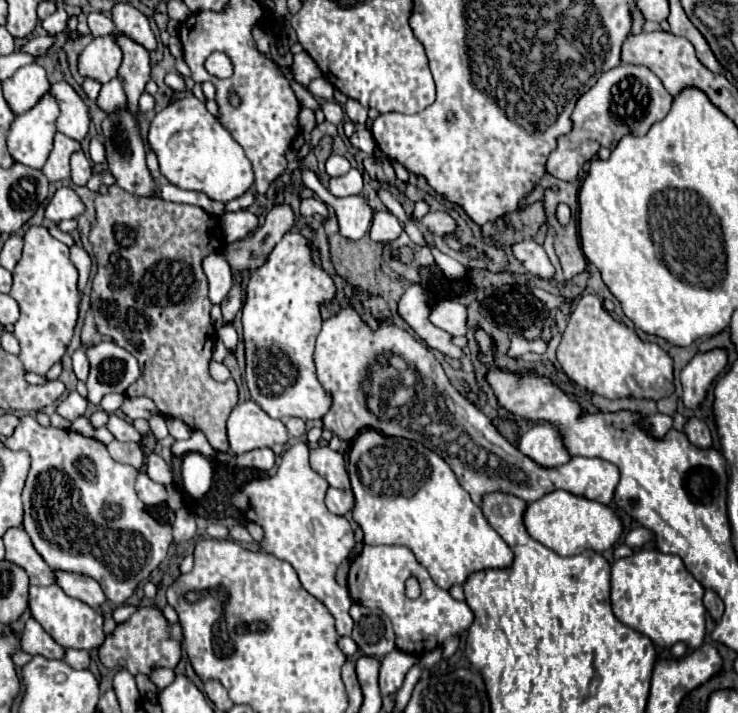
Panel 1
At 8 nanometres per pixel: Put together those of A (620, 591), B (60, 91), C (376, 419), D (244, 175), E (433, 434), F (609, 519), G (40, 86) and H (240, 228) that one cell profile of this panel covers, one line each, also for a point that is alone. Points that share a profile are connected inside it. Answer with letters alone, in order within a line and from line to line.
A
B
C E
D
F
G
H

